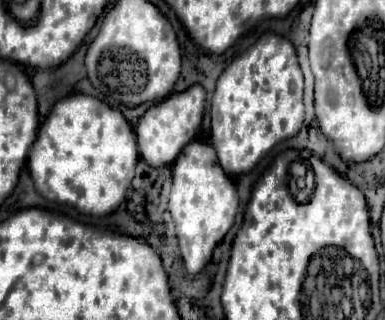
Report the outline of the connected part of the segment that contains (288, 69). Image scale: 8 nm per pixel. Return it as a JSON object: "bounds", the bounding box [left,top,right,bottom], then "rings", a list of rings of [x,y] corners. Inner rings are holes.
{"bounds":[211,36,303,176],"rings":[[[263,36],[245,56],[231,62],[217,80],[211,102],[211,144],[219,156],[221,168],[229,176],[247,174],[255,164],[281,140],[295,136],[303,126],[303,74],[297,62],[295,48],[289,40]]]}

